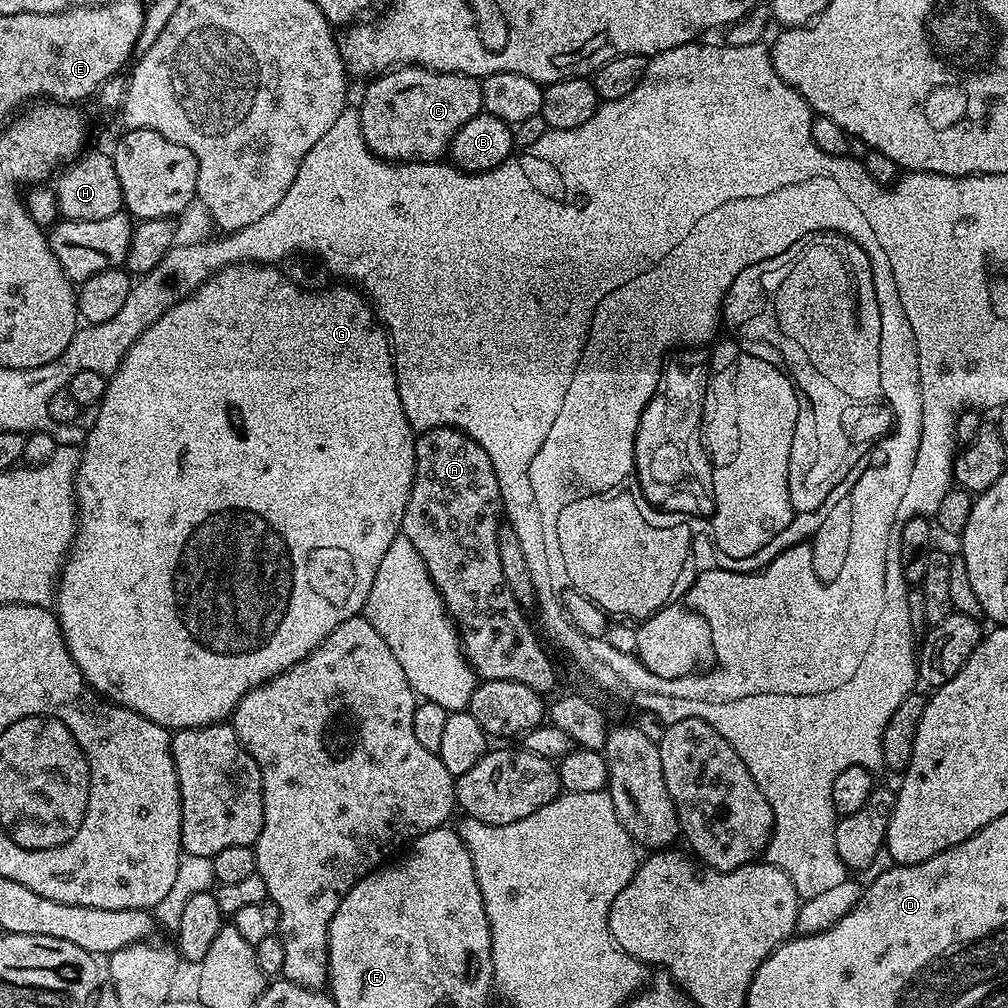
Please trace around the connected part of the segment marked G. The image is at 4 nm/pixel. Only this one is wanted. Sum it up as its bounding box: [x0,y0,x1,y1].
[54,264,416,730]

